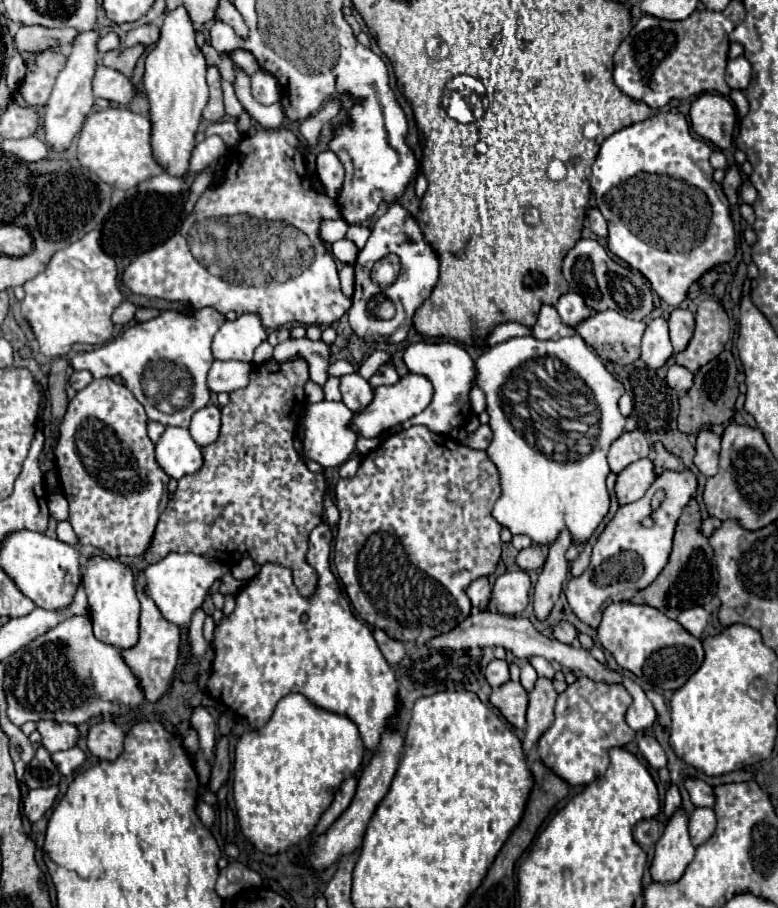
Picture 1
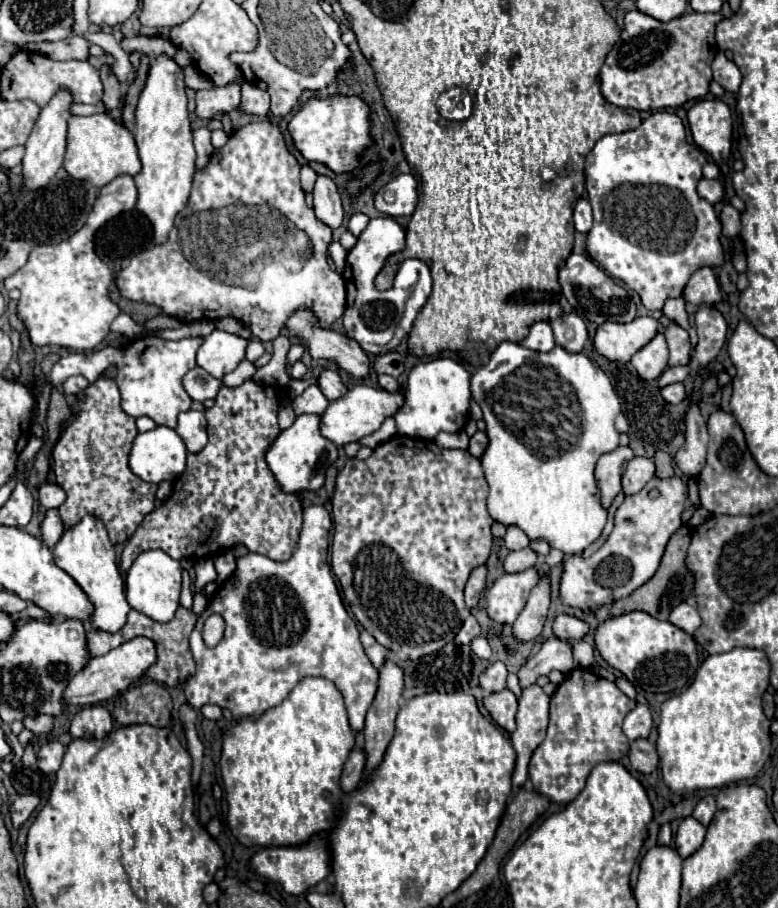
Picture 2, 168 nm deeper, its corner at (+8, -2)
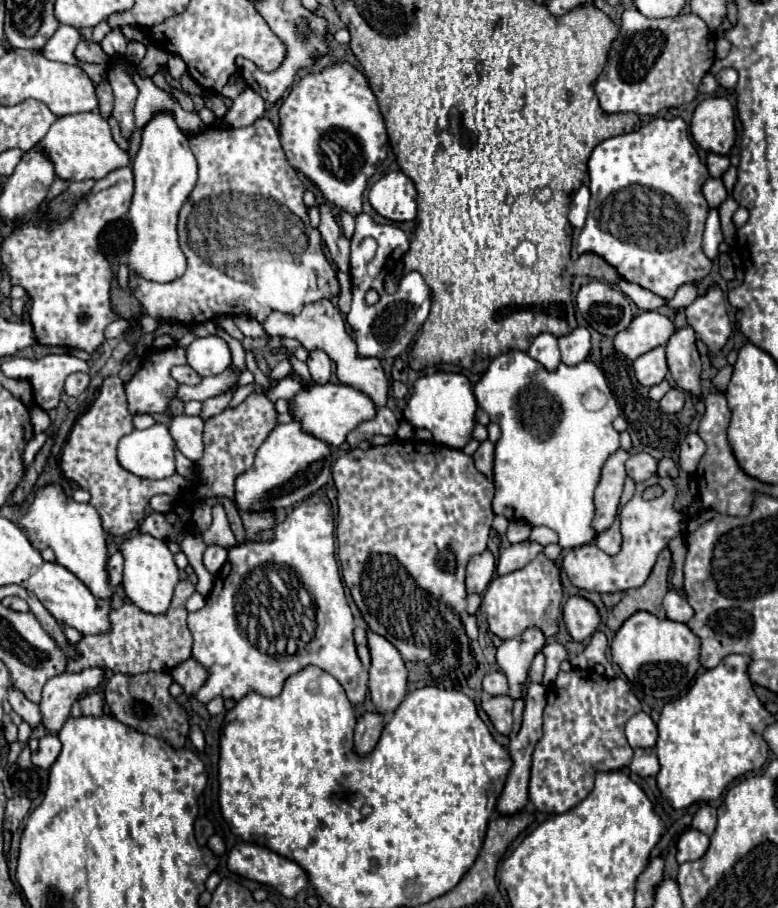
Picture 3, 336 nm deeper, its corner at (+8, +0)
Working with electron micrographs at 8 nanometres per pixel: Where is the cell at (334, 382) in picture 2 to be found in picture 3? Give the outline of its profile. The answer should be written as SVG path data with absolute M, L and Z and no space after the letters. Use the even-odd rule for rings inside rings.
M314 349L308 357L308 367L310 367L310 375L314 379L314 383L328 383L330 379L330 357L320 351L320 349Z

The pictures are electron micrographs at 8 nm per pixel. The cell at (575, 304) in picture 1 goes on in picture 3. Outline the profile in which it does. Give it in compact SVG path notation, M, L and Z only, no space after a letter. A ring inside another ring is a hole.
M586 327L574 329L570 335L560 337L560 353L564 365L578 365L582 363L590 353L590 333Z

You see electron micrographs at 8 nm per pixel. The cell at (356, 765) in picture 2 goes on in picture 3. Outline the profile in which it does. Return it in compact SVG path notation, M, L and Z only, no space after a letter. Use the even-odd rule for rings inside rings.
M378 711L360 715L356 733L354 733L354 747L356 747L358 755L366 755L376 747L384 725L386 725L386 717Z

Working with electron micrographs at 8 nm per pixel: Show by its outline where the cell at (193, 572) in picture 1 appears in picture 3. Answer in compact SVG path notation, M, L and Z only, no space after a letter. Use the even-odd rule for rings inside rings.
M146 533L132 535L120 543L120 553L124 557L124 575L122 575L122 585L128 595L128 599L144 609L146 613L166 613L172 593L176 583L180 581L178 577L178 567L174 563L174 557L168 549L168 545L162 539L156 539Z

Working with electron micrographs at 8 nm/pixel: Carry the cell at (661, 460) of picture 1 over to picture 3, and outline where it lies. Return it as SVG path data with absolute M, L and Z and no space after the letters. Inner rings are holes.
M662 459L658 463L658 475L660 477L672 477L672 479L676 479L678 473L680 473L680 469L678 469L678 465L672 459Z

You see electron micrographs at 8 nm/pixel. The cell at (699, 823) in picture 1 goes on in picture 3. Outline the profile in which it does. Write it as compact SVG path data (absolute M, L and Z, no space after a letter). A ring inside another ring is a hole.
M688 829L680 841L678 841L678 853L676 859L678 863L686 863L686 861L696 861L700 859L710 847L710 837L696 831L696 829Z

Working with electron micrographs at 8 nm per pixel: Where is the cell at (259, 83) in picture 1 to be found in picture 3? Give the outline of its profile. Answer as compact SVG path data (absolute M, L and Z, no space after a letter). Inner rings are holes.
M248 87L244 93L240 93L232 101L226 115L222 117L222 123L228 125L228 127L248 127L256 119L264 117L264 109L266 109L264 99Z

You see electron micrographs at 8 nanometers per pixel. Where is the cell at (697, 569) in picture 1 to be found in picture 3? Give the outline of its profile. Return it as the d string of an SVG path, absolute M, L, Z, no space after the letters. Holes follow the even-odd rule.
M664 549L658 555L658 561L656 561L650 577L646 579L646 583L638 589L628 589L624 593L622 601L610 611L608 621L606 621L610 631L618 631L622 627L622 623L636 611L648 611L648 613L656 615L658 619L666 617L664 609L662 609L662 599L668 593L670 563L672 563L670 549Z

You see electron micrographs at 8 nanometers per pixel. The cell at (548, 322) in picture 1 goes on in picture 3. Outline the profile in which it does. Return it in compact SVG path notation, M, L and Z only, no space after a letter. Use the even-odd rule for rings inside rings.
M542 333L538 335L530 349L528 355L538 361L540 365L546 367L546 371L556 371L556 367L560 365L560 351L558 351L558 339L550 333Z

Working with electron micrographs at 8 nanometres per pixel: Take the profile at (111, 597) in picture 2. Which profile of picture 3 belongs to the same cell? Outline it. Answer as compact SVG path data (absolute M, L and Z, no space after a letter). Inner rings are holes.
M50 483L40 487L34 501L28 505L20 519L20 529L26 529L26 537L34 549L42 551L50 547L56 555L58 565L74 573L96 597L112 597L106 573L106 537L100 523L100 515L90 503L76 503L66 495L62 485Z

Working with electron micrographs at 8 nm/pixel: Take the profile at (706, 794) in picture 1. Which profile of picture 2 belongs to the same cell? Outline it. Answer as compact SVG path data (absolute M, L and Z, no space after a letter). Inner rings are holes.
M706 795L706 797L702 797L702 799L698 801L698 805L694 807L692 817L694 817L694 819L698 819L702 825L708 825L708 823L710 823L710 819L714 817L714 813L716 813L714 797L712 797L712 795Z

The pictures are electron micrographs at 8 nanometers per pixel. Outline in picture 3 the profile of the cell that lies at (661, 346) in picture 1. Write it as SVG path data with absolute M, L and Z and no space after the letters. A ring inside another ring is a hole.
M656 347L656 349L640 355L634 361L634 373L636 373L638 383L644 387L654 387L654 385L662 383L668 373L664 347Z

